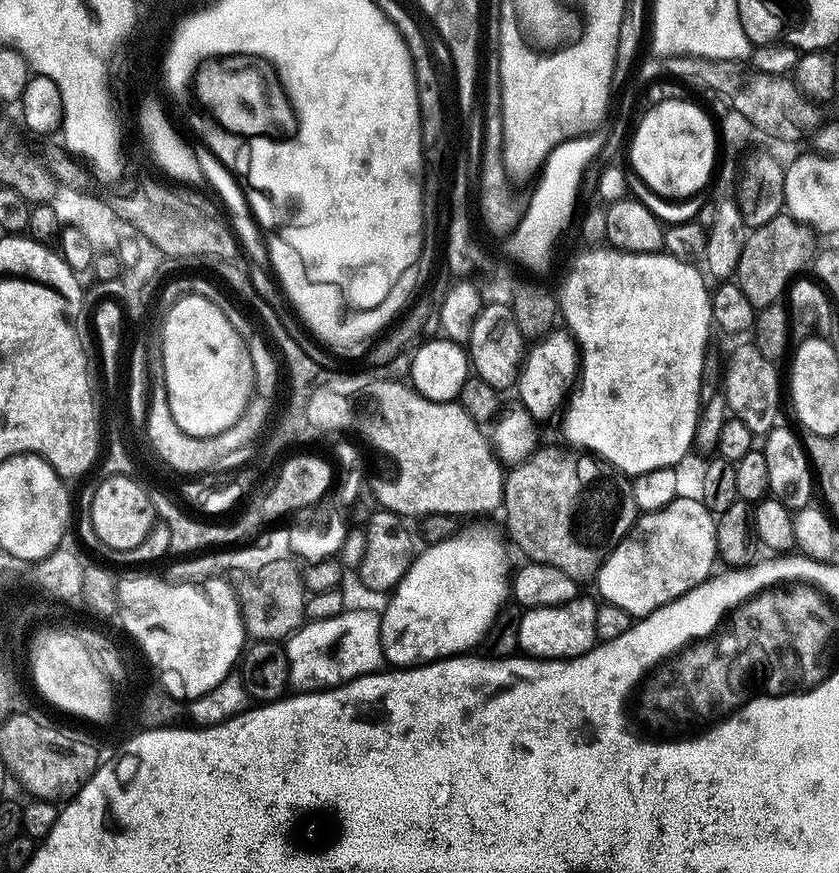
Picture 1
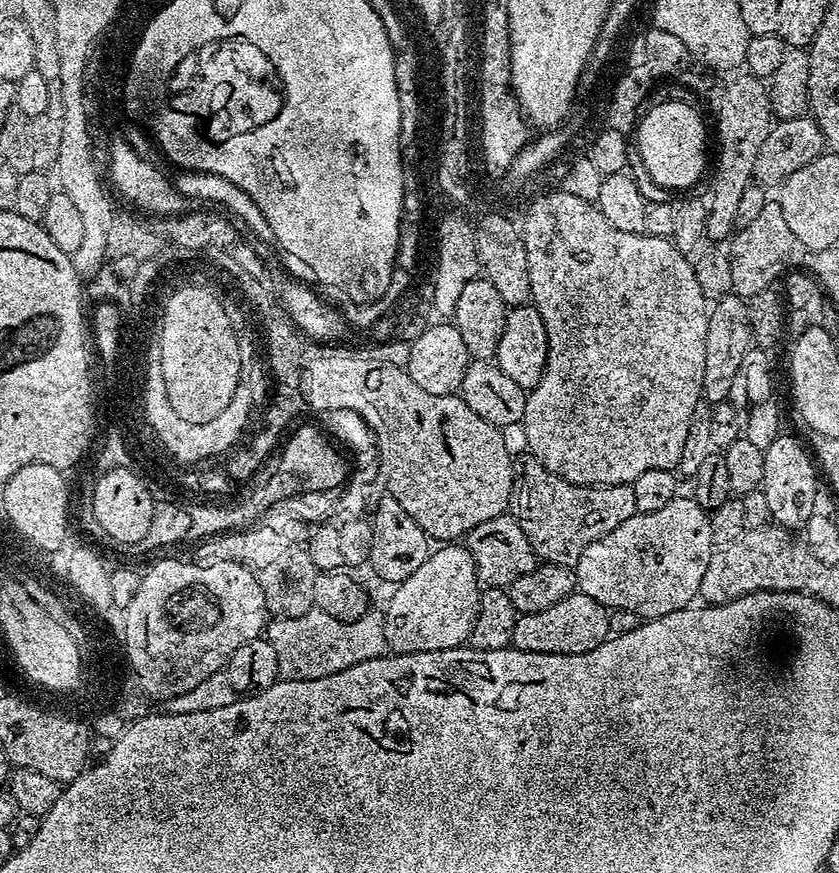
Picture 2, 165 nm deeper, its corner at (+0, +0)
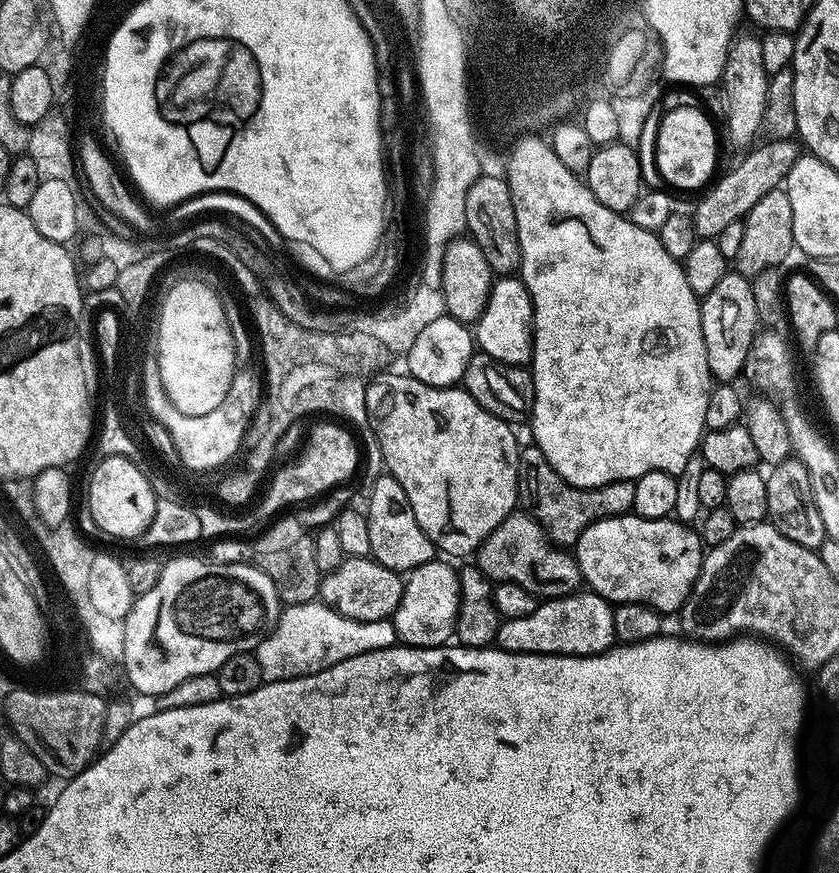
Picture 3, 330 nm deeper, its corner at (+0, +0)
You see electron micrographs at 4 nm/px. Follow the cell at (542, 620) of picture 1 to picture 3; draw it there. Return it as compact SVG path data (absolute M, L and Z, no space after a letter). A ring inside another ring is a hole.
M577 590L570 596L554 596L537 603L534 614L504 620L495 647L503 652L543 656L600 656L617 643L613 605L591 590Z

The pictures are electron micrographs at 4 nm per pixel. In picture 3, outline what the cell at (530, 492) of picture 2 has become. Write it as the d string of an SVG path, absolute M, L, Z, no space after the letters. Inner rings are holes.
M524 446L520 450L519 503L523 511L533 516L544 532L557 546L575 545L576 539L596 520L611 516L623 516L632 512L634 506L634 483L631 480L610 482L601 488L579 488L566 482L546 462L542 450L535 446Z

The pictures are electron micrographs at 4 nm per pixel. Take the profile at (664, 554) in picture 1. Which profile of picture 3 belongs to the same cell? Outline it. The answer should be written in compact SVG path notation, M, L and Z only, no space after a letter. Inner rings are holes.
M625 514L592 523L576 539L574 555L583 583L602 599L616 606L642 604L661 614L676 614L696 584L706 549L699 531L675 518L651 520Z

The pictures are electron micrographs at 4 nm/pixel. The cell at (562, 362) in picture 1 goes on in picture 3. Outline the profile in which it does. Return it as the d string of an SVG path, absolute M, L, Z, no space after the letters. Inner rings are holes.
M504 274L493 283L486 306L474 325L474 344L498 362L524 366L531 361L532 299L519 275Z

